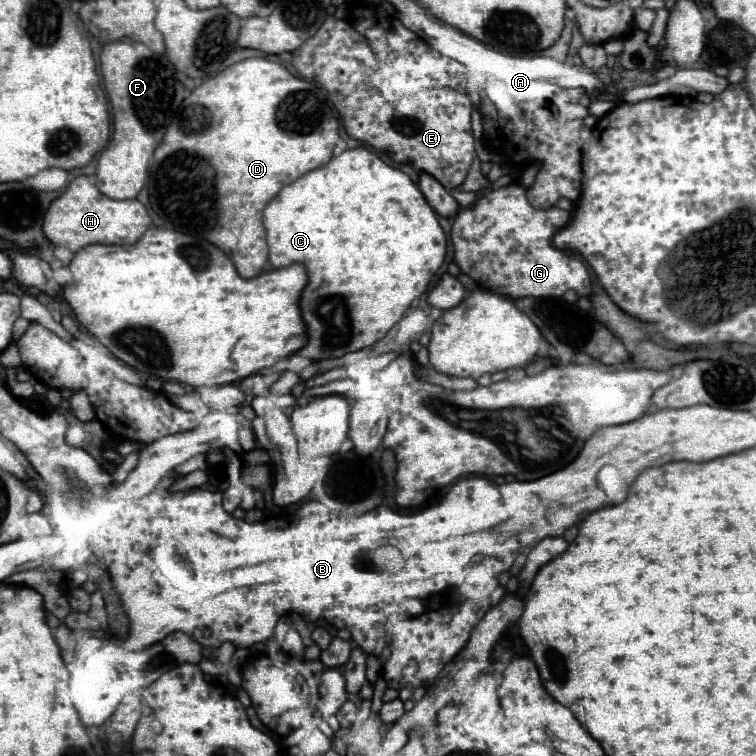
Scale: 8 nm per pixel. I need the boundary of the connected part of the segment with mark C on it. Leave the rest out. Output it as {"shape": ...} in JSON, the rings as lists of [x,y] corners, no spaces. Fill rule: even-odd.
{"shape":[[[353,148],[353,150],[345,150],[339,156],[333,156],[325,166],[311,170],[309,174],[301,176],[299,180],[295,180],[293,184],[285,186],[265,208],[263,212],[263,224],[267,230],[267,244],[269,244],[269,264],[273,268],[281,268],[281,266],[291,266],[291,264],[303,264],[307,268],[307,286],[301,294],[299,300],[299,308],[301,308],[301,316],[307,328],[307,344],[295,352],[297,356],[309,358],[311,362],[325,362],[327,360],[337,360],[343,358],[347,352],[357,352],[363,348],[371,348],[375,342],[379,342],[401,318],[403,314],[411,308],[413,300],[417,300],[429,286],[431,278],[435,276],[435,272],[439,270],[439,266],[443,264],[445,258],[445,248],[447,241],[443,228],[439,226],[439,220],[433,212],[433,208],[427,204],[427,200],[423,198],[421,190],[417,188],[417,184],[399,168],[391,168],[387,166],[375,152],[367,150],[367,148]]]}

